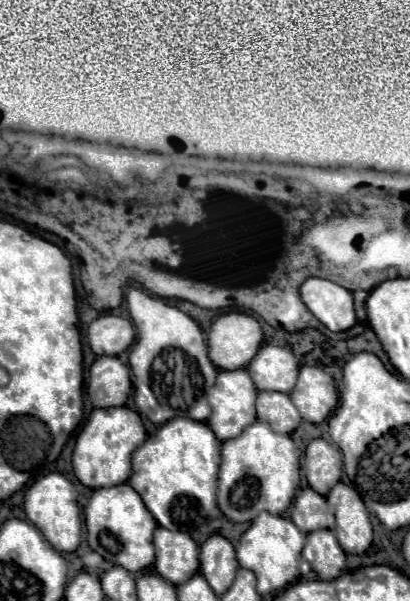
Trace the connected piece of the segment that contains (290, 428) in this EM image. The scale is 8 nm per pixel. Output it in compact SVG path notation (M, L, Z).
M273 391L257 395L257 419L269 423L277 433L293 433L301 423L301 415L289 395Z

